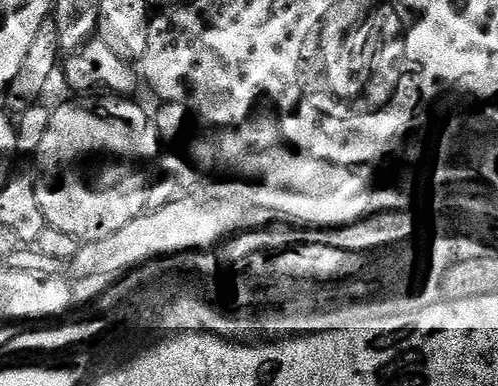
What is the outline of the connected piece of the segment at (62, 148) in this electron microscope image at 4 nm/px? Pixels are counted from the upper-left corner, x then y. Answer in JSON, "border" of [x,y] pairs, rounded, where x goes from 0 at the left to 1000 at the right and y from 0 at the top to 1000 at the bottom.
{"border":[[[233,244],[155,254],[149,269],[108,277],[104,293],[102,326],[94,326],[94,347],[70,396],[72,443],[78,448],[74,500],[92,583],[161,627],[215,617],[215,606],[247,596],[255,575],[293,547],[295,456],[283,448],[281,425],[289,415],[313,417],[319,404],[315,334],[307,326],[301,293],[291,293],[267,254],[245,254]]]}

